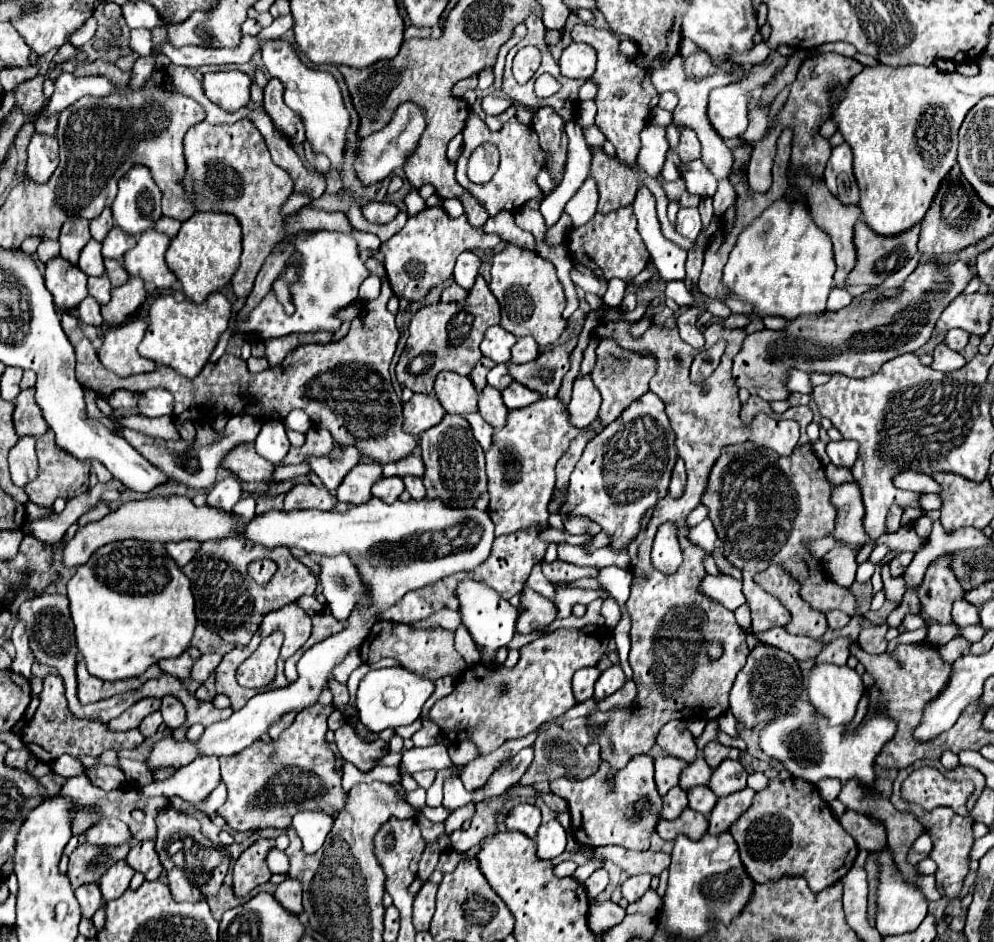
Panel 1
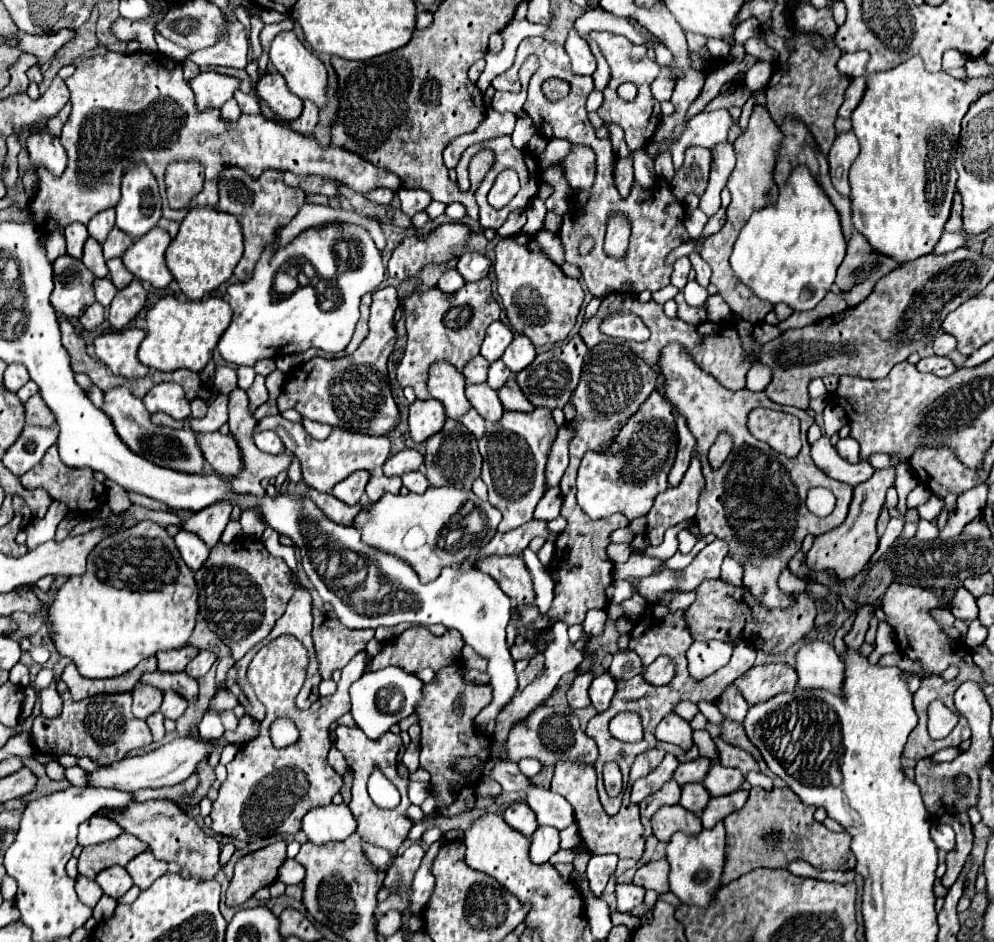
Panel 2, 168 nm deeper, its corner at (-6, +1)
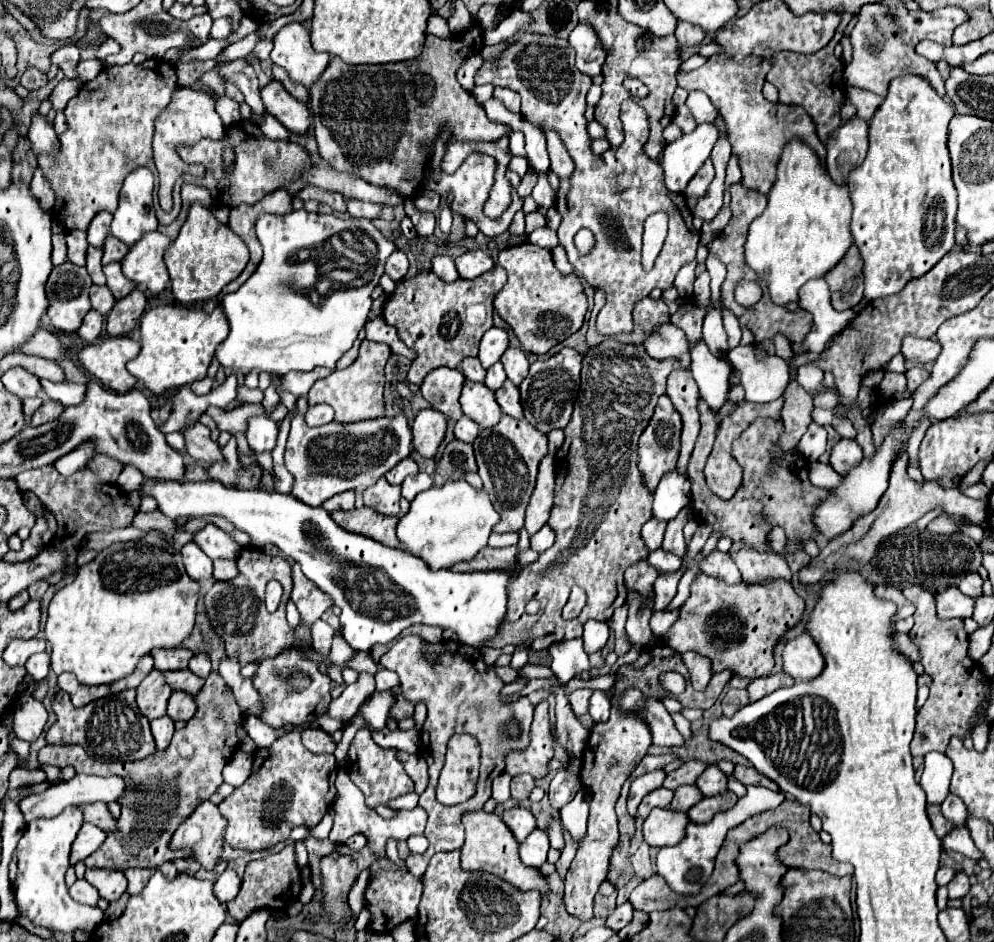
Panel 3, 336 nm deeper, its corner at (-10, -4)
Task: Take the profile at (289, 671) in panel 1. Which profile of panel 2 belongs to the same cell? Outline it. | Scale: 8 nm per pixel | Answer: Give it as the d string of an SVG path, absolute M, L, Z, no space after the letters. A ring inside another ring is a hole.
M313 609L313 617L313 645L321 679L331 679L333 671L343 669L375 637L373 629L347 629L337 617L329 617L317 609Z

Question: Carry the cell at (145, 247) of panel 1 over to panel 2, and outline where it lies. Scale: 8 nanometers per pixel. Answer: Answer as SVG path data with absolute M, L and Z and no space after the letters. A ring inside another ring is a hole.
M153 227L125 251L123 263L137 279L157 289L163 289L173 281L173 275L165 265L165 251L169 243L169 233L159 227Z

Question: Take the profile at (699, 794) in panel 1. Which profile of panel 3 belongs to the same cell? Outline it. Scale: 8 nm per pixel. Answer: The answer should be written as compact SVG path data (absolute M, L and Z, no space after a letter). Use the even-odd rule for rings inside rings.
M681 786L681 788L675 790L669 808L677 810L677 812L687 812L701 798L703 796L701 796L701 790L697 786Z

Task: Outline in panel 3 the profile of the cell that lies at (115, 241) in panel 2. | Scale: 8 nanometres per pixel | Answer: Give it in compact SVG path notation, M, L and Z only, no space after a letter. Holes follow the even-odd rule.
M107 236L105 244L103 244L103 264L111 264L111 262L121 262L127 254L129 246L123 244L121 240L117 240L115 236Z

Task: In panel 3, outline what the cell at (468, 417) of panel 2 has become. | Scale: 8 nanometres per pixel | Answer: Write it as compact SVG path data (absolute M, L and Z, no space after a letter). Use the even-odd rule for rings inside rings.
M467 416L457 420L457 424L455 424L455 438L457 440L471 444L477 438L477 434L479 434L479 426L473 424L471 420L467 420Z

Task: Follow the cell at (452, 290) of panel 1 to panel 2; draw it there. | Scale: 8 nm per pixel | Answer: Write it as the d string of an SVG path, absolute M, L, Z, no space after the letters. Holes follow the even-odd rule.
M449 269L447 273L443 273L441 279L439 279L439 283L437 283L437 287L439 287L441 291L445 291L445 293L455 293L455 291L459 291L463 285L465 285L465 279L463 279L455 269Z

